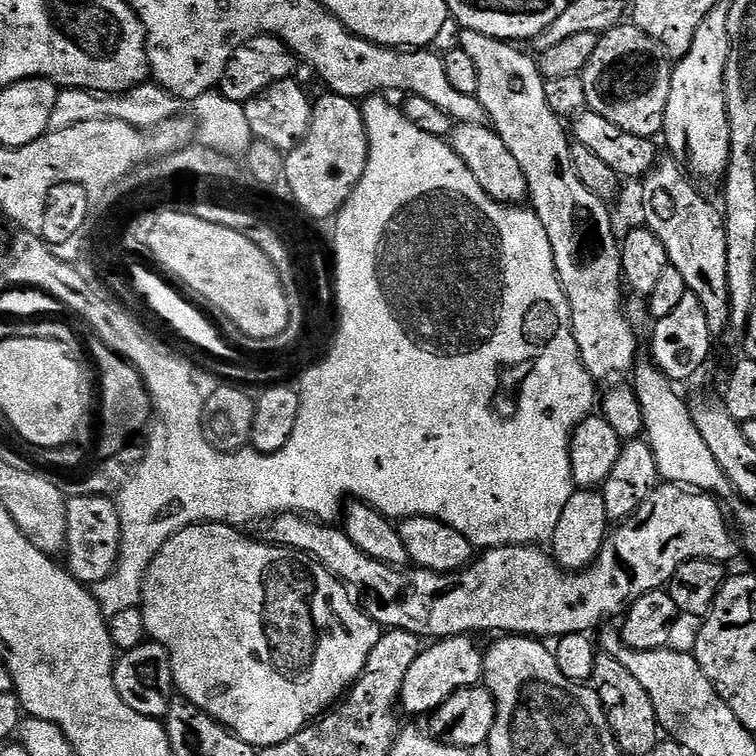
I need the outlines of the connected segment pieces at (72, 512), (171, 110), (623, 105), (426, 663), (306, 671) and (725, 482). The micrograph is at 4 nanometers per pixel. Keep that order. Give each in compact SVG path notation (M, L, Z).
M74 496L68 500L66 567L85 586L95 586L111 576L120 554L120 519L115 499L107 496Z
M154 82L139 84L128 92L101 96L84 89L61 89L57 93L54 111L50 116L50 130L57 132L77 125L78 122L102 119L118 120L135 128L151 130L162 122L181 115L184 110L182 108L184 108L183 101L176 99Z
M631 22L621 23L618 28L611 28L603 33L598 42L598 50L594 50L594 58L584 68L582 79L586 86L586 105L591 111L602 114L606 122L614 122L614 126L622 126L629 134L638 134L656 138L664 131L664 115L666 102L670 102L670 82L674 64L669 60L664 49L654 42L643 30Z
M471 635L445 636L425 647L414 658L414 666L406 674L406 682L402 686L400 704L412 716L424 716L435 712L446 698L450 698L458 690L477 687L484 675L484 652L475 644Z
M205 522L191 524L189 528L184 528L170 537L150 562L150 570L144 579L142 611L147 635L168 652L176 692L183 699L194 702L194 706L206 710L208 716L213 716L223 728L242 738L242 742L259 750L286 742L329 711L363 674L366 658L370 658L370 650L374 650L378 638L382 635L382 629L360 610L347 588L334 574L323 568L319 560L309 556L307 552L296 552L293 548L277 546L271 542L259 544L256 540L247 540L240 532L243 531L239 527L230 524Z
M651 362L637 363L634 368L635 376L634 391L644 419L643 435L654 450L660 480L669 484L679 484L697 492L707 492L717 498L731 497L732 483L726 478L726 474L722 474L722 466L718 466L714 454L710 454L702 434L698 434L692 409L686 400L684 404L683 398L676 393L677 385Z

